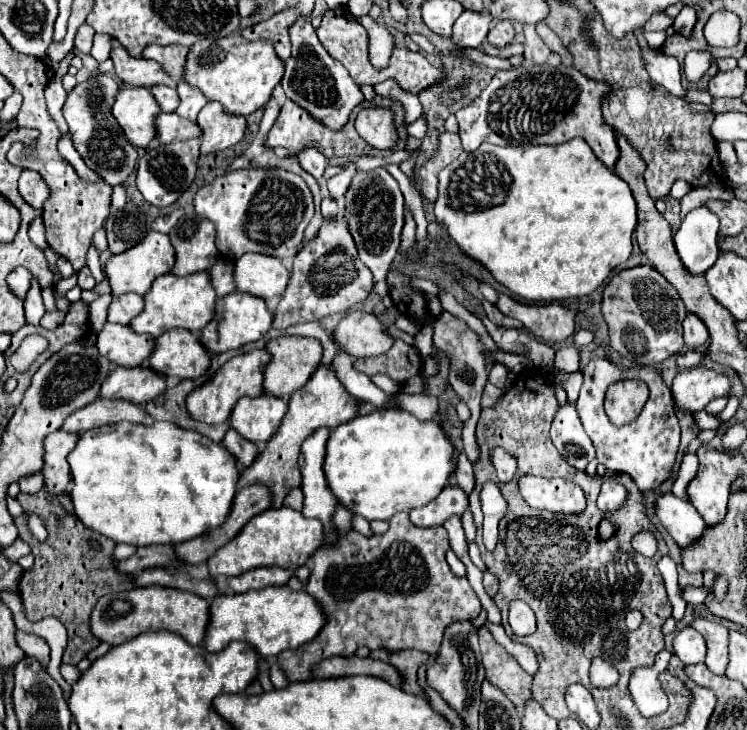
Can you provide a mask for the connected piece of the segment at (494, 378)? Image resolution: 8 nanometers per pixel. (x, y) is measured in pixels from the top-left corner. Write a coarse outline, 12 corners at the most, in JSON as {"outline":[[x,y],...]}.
{"outline":[[494,365],[490,371],[490,383],[504,387],[508,369]]}

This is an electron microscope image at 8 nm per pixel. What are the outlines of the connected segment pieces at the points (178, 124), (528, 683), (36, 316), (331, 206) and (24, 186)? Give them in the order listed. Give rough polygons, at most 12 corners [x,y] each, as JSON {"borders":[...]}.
{"borders":[[[160,113],[154,119],[156,139],[174,143],[202,137],[196,123],[176,113]],[[478,629],[486,679],[514,705],[532,697],[528,675]],[[30,279],[24,300],[28,324],[39,325],[46,313],[40,283]],[[329,195],[321,202],[324,220],[338,216],[337,203]],[[22,171],[18,191],[35,209],[48,199],[48,185],[36,171]]]}

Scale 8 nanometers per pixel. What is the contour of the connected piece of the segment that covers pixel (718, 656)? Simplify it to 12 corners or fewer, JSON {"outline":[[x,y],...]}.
{"outline":[[704,617],[694,619],[708,647],[706,667],[724,675],[728,629]]}

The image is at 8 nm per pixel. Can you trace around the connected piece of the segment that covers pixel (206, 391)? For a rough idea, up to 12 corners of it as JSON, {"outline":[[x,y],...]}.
{"outline":[[268,351],[226,361],[186,397],[194,421],[226,423],[240,397],[260,395]]}

